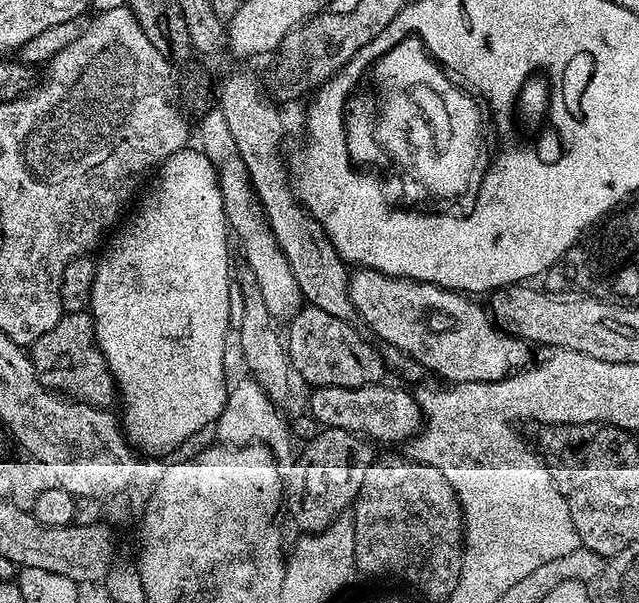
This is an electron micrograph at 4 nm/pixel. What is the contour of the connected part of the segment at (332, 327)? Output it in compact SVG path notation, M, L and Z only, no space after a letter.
M305 304L301 309L288 319L289 334L287 330L287 353L289 365L301 378L306 378L310 387L338 386L339 388L359 388L360 386L372 386L380 383L387 369L387 363L380 349L376 350L359 331L353 322L344 322L339 316L333 316L331 312L323 312L323 308Z

